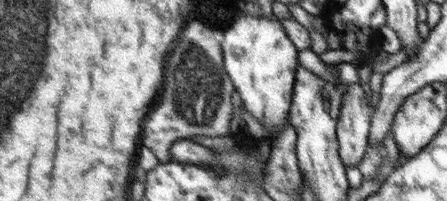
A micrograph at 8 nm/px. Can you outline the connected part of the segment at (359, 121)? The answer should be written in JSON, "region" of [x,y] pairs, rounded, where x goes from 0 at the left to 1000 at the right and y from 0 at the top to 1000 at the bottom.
{"region":[[[799,413],[774,423],[767,473],[761,612],[754,662],[761,677],[761,776],[772,821],[803,821],[823,731],[834,542],[821,507],[821,468]]]}

